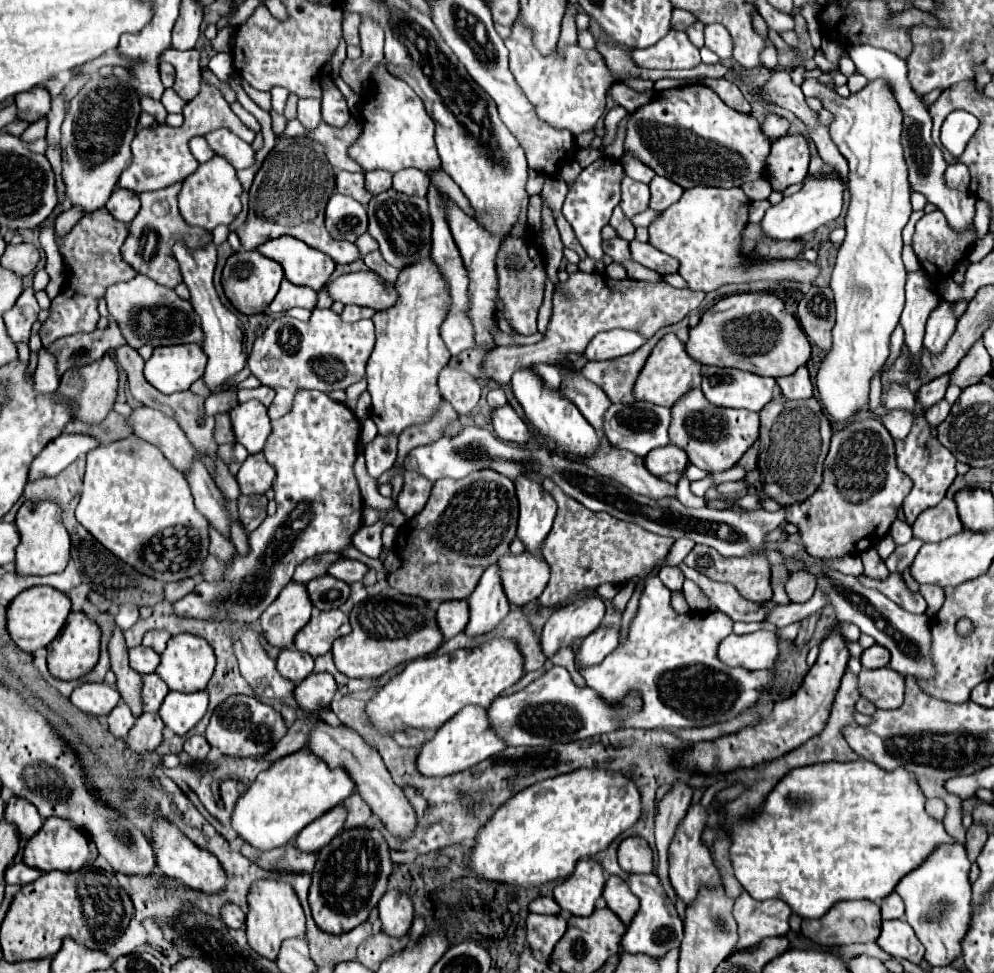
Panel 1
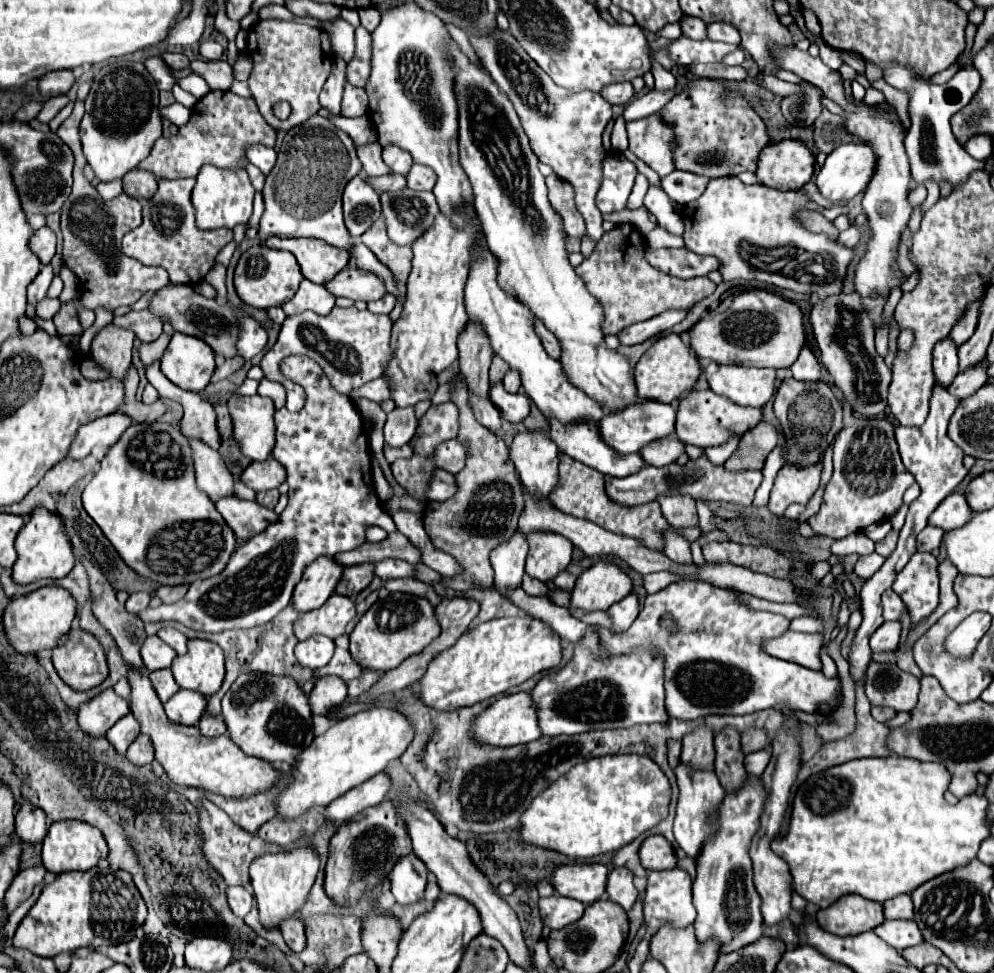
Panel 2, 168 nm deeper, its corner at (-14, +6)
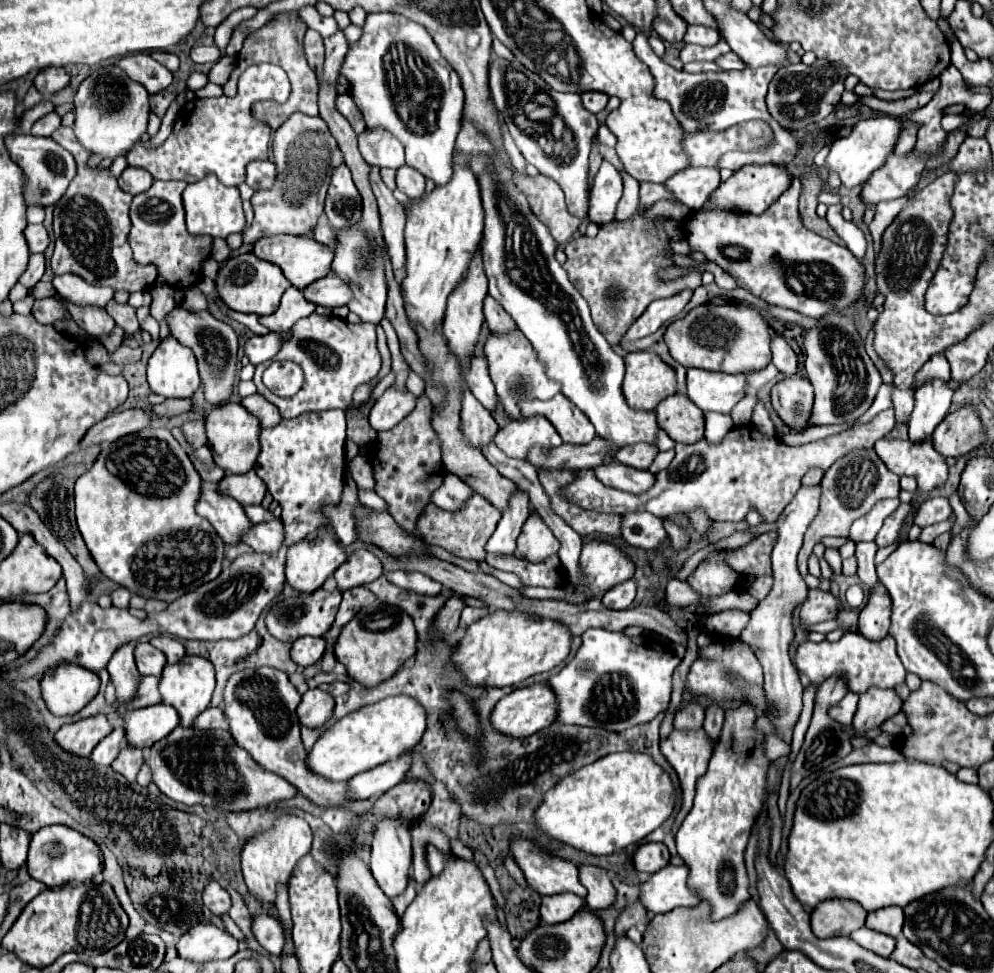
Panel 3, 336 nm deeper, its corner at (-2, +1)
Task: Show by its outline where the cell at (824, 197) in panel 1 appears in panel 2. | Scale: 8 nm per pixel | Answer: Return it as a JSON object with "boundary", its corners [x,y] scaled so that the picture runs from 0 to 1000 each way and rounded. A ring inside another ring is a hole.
{"boundary":[[[847,148],[833,162],[821,181],[825,199],[837,210],[849,210],[873,191],[879,177],[879,160],[871,148]]]}

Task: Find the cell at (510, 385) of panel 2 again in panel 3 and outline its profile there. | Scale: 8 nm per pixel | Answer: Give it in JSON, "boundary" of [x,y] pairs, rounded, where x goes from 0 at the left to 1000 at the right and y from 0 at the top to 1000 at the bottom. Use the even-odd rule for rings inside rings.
{"boundary":[[[517,338],[513,342],[493,342],[487,353],[487,365],[493,375],[493,390],[499,398],[501,412],[505,414],[511,431],[525,429],[521,410],[529,406],[529,400],[531,400],[531,410],[543,410],[543,412],[551,412],[559,404],[563,404],[563,394],[549,385],[549,375],[541,369],[535,353],[527,346],[525,340]]]}

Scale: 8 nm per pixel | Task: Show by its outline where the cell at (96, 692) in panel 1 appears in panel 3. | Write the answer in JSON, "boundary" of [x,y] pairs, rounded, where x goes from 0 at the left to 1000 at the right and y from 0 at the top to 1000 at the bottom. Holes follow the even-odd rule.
{"boundary":[[[95,735],[89,739],[80,739],[76,743],[68,743],[54,753],[54,762],[72,776],[89,778],[95,768],[115,749],[113,741],[107,735]]]}

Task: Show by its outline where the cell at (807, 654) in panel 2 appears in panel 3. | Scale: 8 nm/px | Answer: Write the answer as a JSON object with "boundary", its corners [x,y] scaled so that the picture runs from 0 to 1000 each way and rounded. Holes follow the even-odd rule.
{"boundary":[[[849,651],[849,655],[841,661],[811,659],[801,669],[801,686],[809,708],[815,704],[823,706],[827,704],[827,700],[839,694],[845,694],[851,700],[853,710],[863,714],[873,710],[875,706],[899,708],[911,700],[911,688],[901,671],[901,659],[895,653],[891,653],[885,659],[875,659],[865,651]]]}

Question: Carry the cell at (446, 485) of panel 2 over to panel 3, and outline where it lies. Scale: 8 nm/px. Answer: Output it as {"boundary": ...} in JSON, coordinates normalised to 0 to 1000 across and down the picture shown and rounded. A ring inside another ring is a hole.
{"boundary":[[[449,486],[447,498],[435,509],[435,517],[447,525],[461,525],[475,511],[475,505],[477,503],[471,501],[465,492],[461,492],[455,486]]]}

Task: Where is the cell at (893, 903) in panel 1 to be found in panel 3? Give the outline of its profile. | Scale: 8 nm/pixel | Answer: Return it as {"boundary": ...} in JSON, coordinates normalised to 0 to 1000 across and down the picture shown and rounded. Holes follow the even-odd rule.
{"boundary":[[[889,932],[877,936],[873,938],[869,949],[869,953],[895,963],[903,963],[907,959],[907,951],[909,951],[909,936],[905,932]]]}

